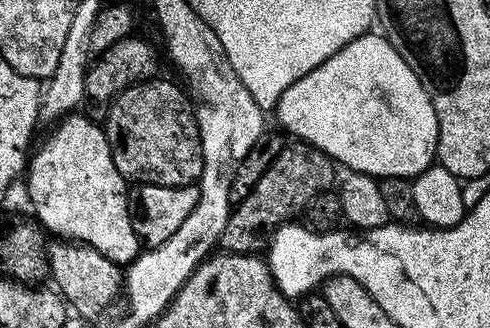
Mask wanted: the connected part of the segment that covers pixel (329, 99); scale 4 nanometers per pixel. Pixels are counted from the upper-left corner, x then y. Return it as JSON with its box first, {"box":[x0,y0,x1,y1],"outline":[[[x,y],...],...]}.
{"box":[276,33,438,181],"outline":[[[367,33],[356,37],[351,43],[341,47],[335,55],[328,57],[328,61],[324,61],[319,67],[312,69],[304,77],[300,77],[300,81],[288,85],[288,89],[284,89],[284,93],[280,97],[276,114],[278,114],[279,121],[294,134],[291,136],[295,140],[311,143],[313,147],[320,149],[325,155],[329,155],[335,164],[342,166],[343,163],[346,166],[344,168],[349,169],[351,172],[368,174],[373,177],[397,177],[403,181],[410,181],[436,163],[438,153],[436,109],[432,109],[432,101],[428,97],[420,77],[416,77],[416,73],[412,73],[412,69],[408,69],[408,61],[404,61],[404,57],[400,57],[400,53],[396,53],[394,46],[381,33]]]}

